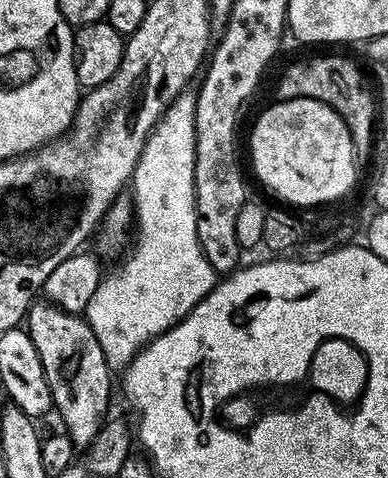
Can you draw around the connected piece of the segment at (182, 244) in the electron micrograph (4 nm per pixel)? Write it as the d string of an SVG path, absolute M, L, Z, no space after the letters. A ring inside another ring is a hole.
M188 90L182 92L175 101L165 110L165 114L155 124L155 131L149 134L145 146L141 150L139 164L135 167L135 175L131 177L129 185L130 191L135 191L133 195L133 240L135 236L135 245L131 248L131 257L120 266L116 272L108 271L103 279L99 281L97 290L93 290L93 298L89 298L85 319L87 325L97 334L97 342L101 342L101 350L105 350L105 362L113 370L122 370L130 364L138 352L142 352L143 347L150 340L157 339L161 334L165 334L173 325L184 320L201 302L209 295L217 283L217 273L213 266L205 258L201 250L201 242L197 242L197 210L195 209L195 92Z

